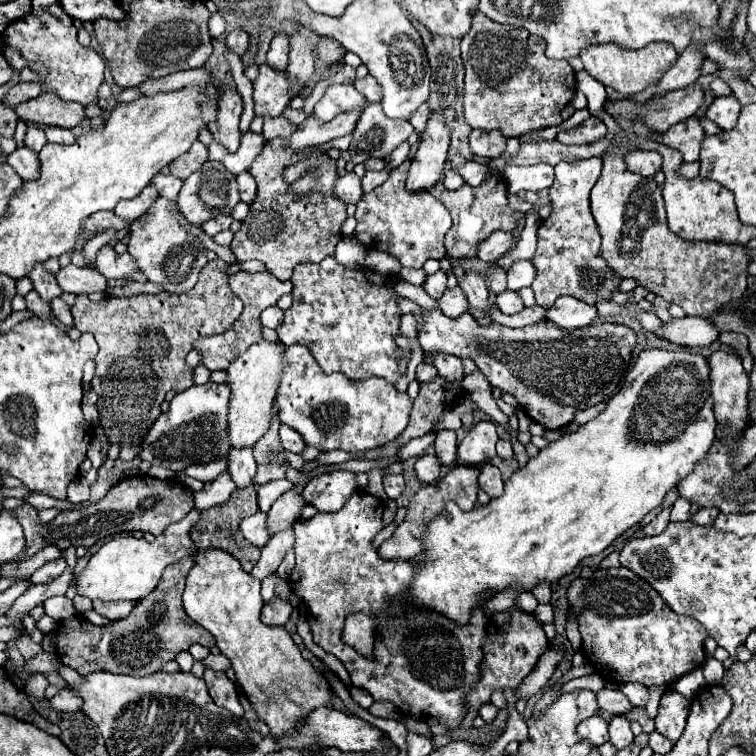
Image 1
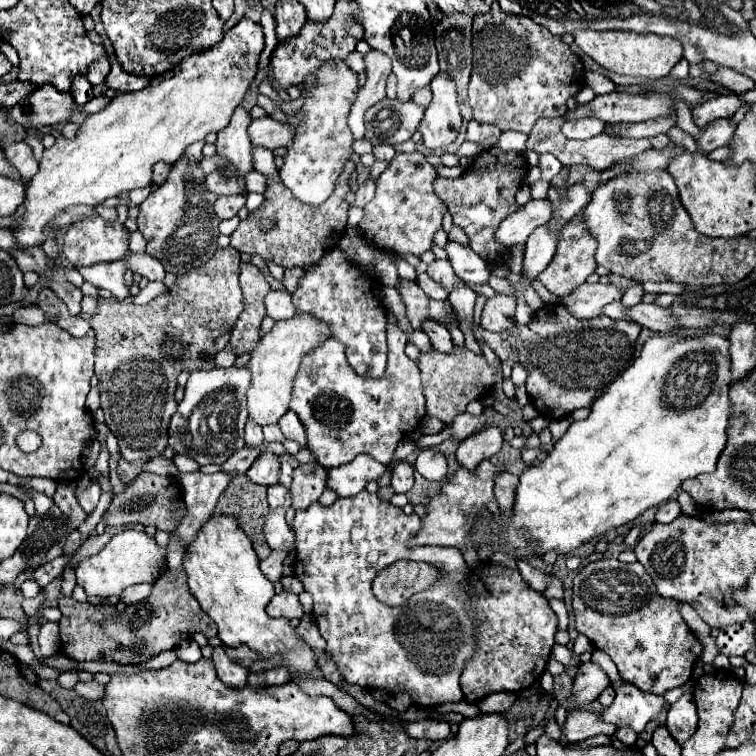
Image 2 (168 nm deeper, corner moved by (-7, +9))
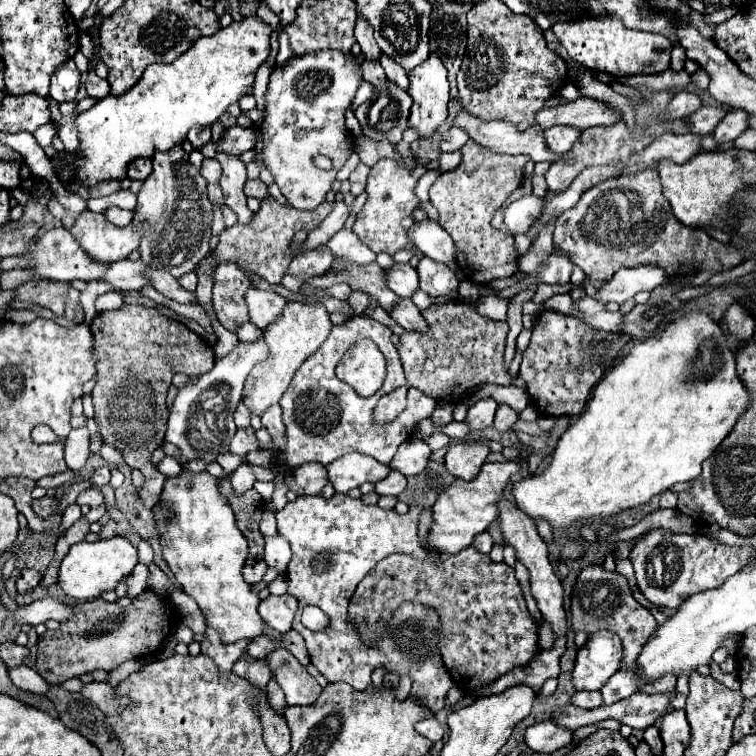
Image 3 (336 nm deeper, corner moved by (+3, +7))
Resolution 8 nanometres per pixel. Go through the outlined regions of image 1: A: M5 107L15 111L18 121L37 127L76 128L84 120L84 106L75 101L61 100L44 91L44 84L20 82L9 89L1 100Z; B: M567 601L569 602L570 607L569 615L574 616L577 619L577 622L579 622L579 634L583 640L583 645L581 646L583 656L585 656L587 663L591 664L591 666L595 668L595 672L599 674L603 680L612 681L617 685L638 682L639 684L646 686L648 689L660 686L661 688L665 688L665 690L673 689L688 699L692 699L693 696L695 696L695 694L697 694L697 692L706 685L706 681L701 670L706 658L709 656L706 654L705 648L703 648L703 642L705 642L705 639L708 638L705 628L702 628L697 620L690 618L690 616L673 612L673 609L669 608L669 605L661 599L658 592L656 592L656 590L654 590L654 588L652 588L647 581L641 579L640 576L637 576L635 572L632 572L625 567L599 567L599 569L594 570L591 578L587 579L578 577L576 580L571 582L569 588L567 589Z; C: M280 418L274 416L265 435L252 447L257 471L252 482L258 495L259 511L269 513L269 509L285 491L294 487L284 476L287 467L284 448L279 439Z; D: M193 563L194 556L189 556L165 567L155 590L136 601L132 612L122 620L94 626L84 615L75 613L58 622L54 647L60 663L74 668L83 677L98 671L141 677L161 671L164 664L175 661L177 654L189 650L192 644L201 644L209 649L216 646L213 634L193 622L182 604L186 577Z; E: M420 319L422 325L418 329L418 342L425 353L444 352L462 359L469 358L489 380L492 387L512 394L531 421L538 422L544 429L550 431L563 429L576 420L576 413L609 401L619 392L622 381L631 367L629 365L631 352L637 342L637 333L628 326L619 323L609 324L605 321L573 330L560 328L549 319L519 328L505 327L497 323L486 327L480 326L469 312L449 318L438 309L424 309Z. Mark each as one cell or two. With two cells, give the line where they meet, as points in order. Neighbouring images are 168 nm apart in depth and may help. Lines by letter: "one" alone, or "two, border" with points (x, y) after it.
A: two, border (43, 91), (28, 100), (13, 108)
B: two, border (700, 669), (697, 667), (685, 673), (670, 688)
C: two, border (283, 478), (272, 480), (256, 487)
D: one
E: one

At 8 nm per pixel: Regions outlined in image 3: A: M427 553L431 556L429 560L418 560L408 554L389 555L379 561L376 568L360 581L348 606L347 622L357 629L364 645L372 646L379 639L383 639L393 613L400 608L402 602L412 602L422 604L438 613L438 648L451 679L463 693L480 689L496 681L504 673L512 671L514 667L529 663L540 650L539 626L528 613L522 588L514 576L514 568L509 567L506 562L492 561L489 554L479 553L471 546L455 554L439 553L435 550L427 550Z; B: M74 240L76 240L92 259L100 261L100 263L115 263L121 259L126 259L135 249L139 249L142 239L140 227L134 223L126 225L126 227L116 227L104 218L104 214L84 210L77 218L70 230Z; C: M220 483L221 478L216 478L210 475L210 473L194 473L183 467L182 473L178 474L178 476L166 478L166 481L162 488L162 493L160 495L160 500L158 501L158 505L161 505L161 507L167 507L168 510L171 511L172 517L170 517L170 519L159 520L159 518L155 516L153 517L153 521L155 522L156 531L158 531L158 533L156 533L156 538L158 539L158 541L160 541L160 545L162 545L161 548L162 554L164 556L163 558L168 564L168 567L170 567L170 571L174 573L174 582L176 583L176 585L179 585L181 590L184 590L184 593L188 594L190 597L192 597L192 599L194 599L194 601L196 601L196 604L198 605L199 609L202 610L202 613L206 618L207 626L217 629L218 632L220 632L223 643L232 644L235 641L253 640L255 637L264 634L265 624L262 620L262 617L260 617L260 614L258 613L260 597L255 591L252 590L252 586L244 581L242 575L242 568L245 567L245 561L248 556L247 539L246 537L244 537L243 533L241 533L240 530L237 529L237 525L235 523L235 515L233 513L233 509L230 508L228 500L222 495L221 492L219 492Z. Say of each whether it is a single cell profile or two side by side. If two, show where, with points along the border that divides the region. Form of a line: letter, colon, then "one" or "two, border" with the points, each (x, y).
A: one
B: one
C: one

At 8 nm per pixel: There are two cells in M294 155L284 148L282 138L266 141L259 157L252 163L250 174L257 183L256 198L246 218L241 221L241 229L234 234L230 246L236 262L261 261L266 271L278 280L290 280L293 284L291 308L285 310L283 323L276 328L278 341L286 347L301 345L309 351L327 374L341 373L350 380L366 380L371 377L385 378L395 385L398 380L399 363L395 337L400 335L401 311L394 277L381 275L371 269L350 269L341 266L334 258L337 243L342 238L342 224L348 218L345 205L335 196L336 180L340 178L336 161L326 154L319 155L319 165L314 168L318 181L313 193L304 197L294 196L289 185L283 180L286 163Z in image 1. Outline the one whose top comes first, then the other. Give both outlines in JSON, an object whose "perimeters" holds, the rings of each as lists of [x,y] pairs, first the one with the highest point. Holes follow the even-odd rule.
{"perimeters":[[[[282,138],[266,141],[259,157],[252,163],[250,174],[257,183],[256,198],[241,229],[234,234],[230,246],[236,262],[261,261],[266,271],[278,280],[290,280],[298,264],[317,263],[328,256],[334,257],[337,243],[342,238],[342,224],[348,218],[345,205],[335,196],[336,180],[340,178],[336,161],[326,154],[319,155],[319,165],[314,168],[318,181],[313,193],[304,197],[294,196],[283,180],[286,163],[294,155],[284,148]]],[[[328,256],[317,263],[302,263],[294,268],[290,282],[293,284],[291,308],[285,310],[283,323],[276,328],[278,341],[286,347],[301,345],[309,351],[327,374],[341,373],[350,380],[366,380],[371,377],[385,378],[395,385],[399,363],[395,337],[400,335],[401,311],[394,277],[381,275],[371,269],[350,269],[341,266],[334,257]]]]}

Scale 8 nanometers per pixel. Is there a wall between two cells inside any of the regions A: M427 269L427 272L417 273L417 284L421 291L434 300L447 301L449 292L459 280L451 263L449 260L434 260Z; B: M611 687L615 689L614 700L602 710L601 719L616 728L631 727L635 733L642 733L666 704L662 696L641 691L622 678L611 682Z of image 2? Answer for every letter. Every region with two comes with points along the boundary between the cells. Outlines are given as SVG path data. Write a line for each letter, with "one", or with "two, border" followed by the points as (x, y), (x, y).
A: two, border (427, 271), (427, 274), (433, 280), (449, 291)
B: one

